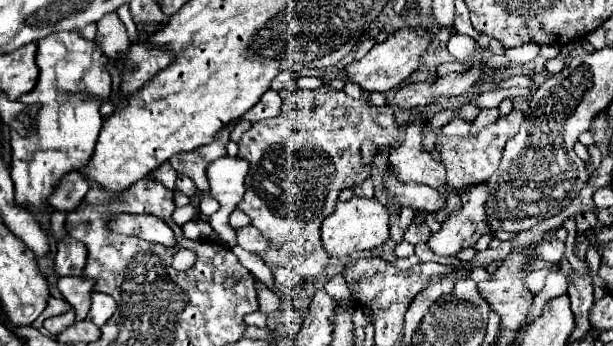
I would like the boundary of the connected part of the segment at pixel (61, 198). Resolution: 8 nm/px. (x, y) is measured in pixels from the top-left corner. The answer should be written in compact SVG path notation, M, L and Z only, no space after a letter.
M70 171L60 179L60 183L54 187L54 193L48 199L50 199L52 207L56 207L60 211L68 211L68 209L74 209L80 205L80 201L88 193L88 189L90 189L90 185L80 175L80 171Z

